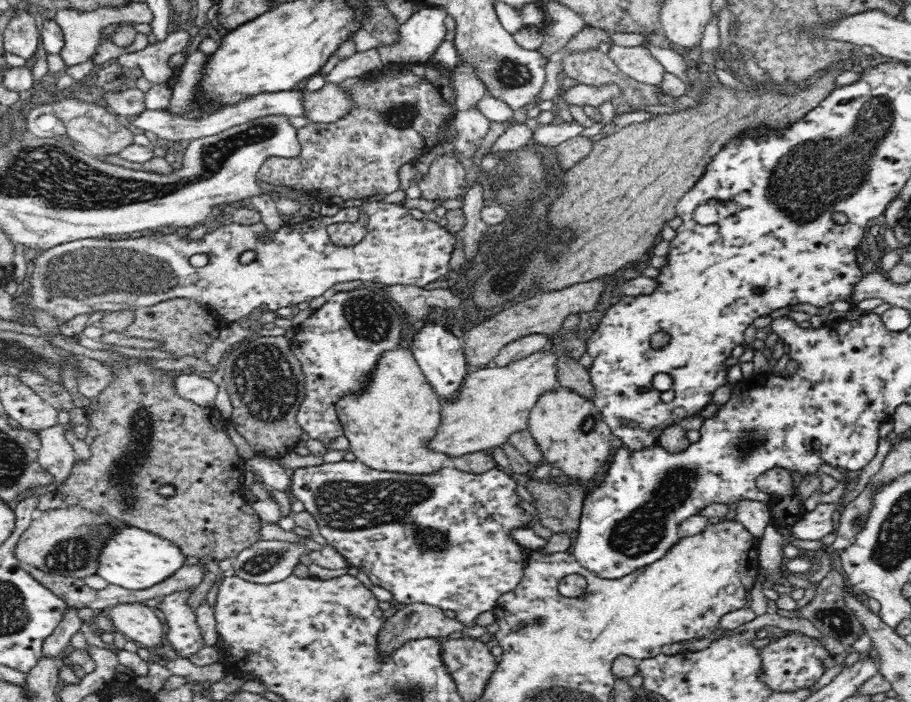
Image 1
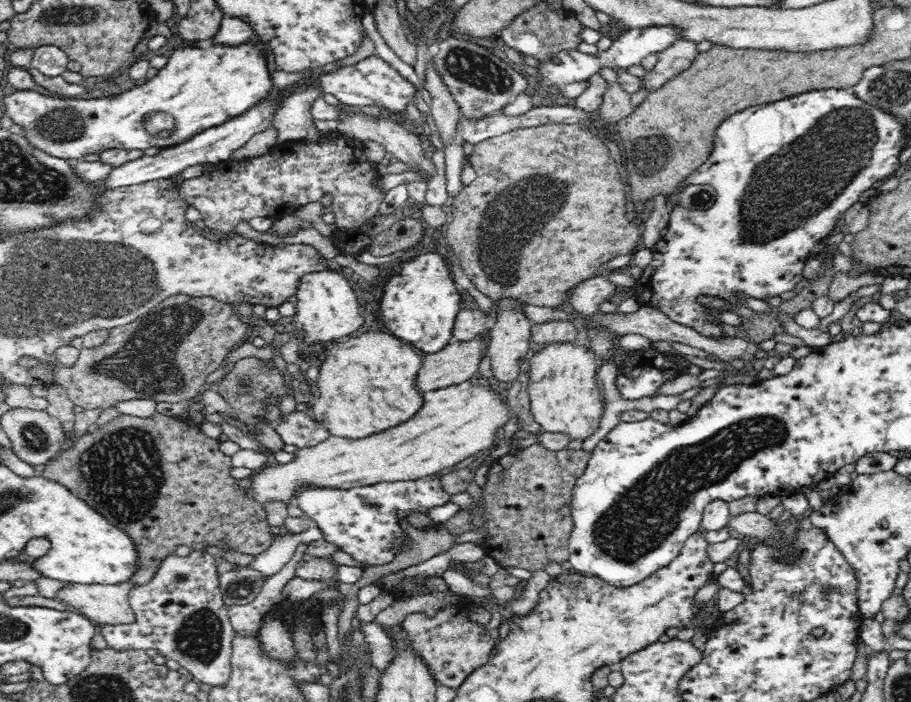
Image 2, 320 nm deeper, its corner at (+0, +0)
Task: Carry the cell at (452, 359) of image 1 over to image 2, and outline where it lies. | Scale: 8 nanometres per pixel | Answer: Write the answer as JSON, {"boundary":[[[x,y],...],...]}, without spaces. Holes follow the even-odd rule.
{"boundary":[[[441,249],[398,262],[399,272],[388,277],[382,286],[376,314],[391,335],[406,341],[420,353],[438,352],[453,340],[453,325],[460,314],[460,288],[450,276],[449,262]]]}

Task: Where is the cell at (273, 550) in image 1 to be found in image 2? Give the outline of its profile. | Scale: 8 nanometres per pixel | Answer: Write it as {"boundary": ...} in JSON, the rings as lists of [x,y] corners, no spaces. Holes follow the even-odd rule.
{"boundary":[[[231,569],[219,574],[219,587],[226,608],[250,604],[263,587],[262,573],[254,569]]]}

